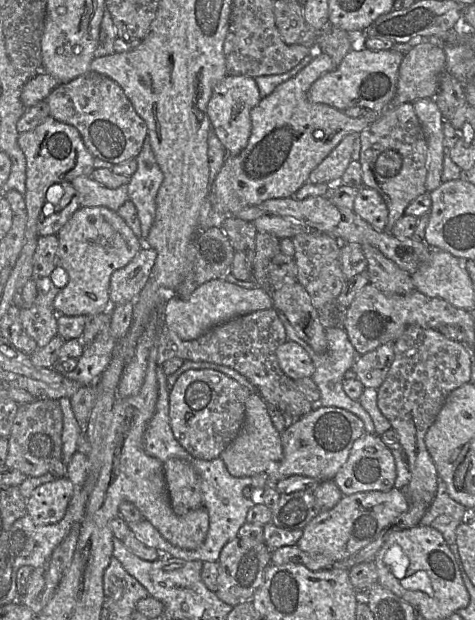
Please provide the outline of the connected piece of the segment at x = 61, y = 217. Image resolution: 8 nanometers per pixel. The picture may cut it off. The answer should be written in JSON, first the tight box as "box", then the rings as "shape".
{"box":[38,182,80,235],"shape":[[[62,182],[65,193],[60,204],[48,203],[41,210],[41,221],[38,224],[38,235],[57,235],[70,217],[80,208],[76,190],[69,182]]]}

